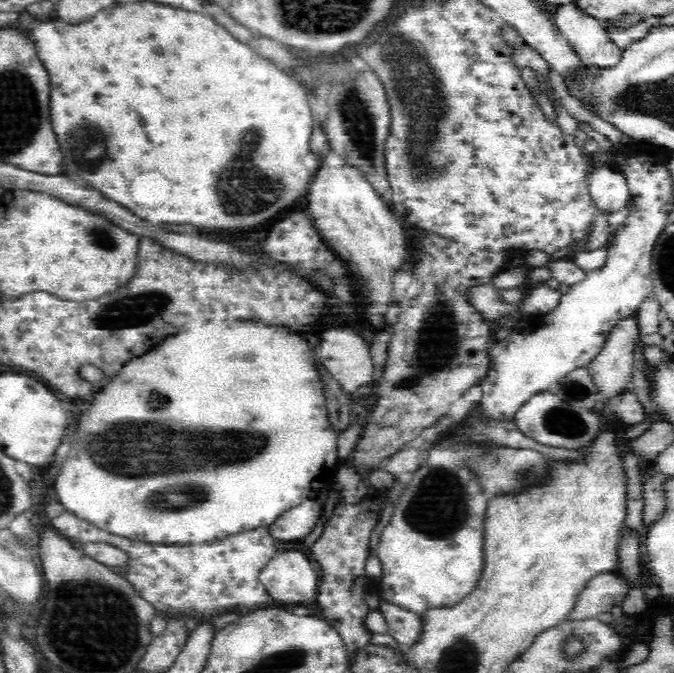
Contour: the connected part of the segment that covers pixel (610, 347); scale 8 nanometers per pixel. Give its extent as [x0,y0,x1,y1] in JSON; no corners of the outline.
[588,312,642,398]

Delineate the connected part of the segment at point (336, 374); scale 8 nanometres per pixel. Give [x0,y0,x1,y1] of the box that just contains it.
[318,330,373,392]

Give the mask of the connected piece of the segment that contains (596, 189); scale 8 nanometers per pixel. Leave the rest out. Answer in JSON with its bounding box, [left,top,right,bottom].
[587,164,629,214]

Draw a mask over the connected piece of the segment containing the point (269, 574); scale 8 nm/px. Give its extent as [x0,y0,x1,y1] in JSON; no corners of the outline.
[259,548,320,604]

